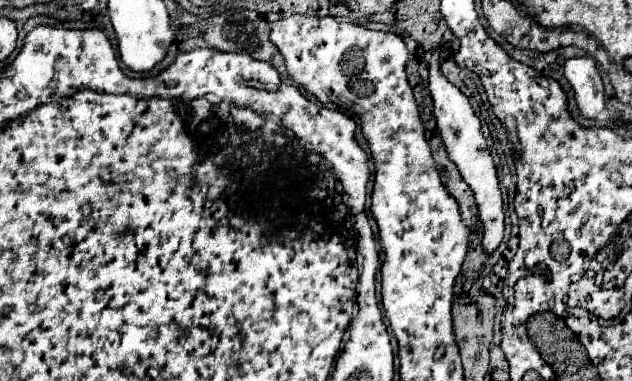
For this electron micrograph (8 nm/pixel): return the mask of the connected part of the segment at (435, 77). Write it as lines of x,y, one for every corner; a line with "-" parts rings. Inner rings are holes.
432,49
428,55
428,69
430,69
430,95
432,95
432,105
434,105
434,117
444,141
444,147
448,151
448,157
456,163
458,171
462,173
462,179
470,185
476,197
478,213
484,223
484,237
482,245
486,253
492,253
504,235
504,211
502,211
502,193
498,187
498,177
496,177
496,167
492,161
492,155
486,147
486,139
480,131
480,119
472,111
472,105
468,97
452,85
442,73
440,73
440,51
442,49

